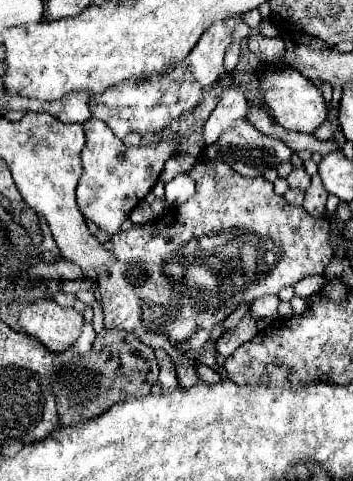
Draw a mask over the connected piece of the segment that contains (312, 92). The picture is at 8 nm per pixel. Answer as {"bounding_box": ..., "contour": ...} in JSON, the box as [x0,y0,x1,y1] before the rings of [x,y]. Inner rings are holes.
{"bounding_box":[261,68,327,134],"contour":[[[285,68],[277,70],[277,74],[265,74],[265,78],[261,78],[261,88],[263,102],[267,104],[271,116],[285,130],[313,134],[327,120],[327,104],[321,90],[311,80],[305,80],[301,74],[297,74],[297,70]]]}

